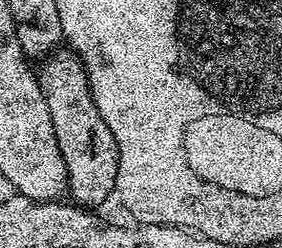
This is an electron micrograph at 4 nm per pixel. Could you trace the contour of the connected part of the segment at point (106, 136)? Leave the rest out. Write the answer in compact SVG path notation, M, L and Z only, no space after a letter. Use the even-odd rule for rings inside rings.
M55 50L46 56L41 67L42 71L37 72L38 84L42 87L44 101L48 101L52 129L64 157L69 198L79 207L98 209L109 195L111 198L115 194L118 172L116 137L112 137L112 129L104 125L104 117L100 117L100 109L96 109L96 101L92 101L88 73L73 51Z

